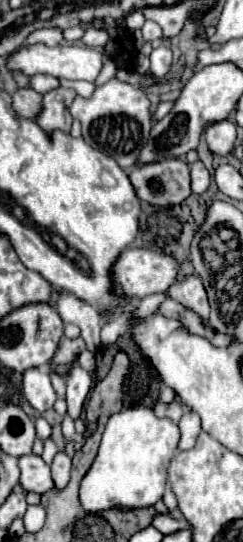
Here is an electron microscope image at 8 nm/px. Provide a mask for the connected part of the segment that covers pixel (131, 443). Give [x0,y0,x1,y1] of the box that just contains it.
[80,407,178,511]

